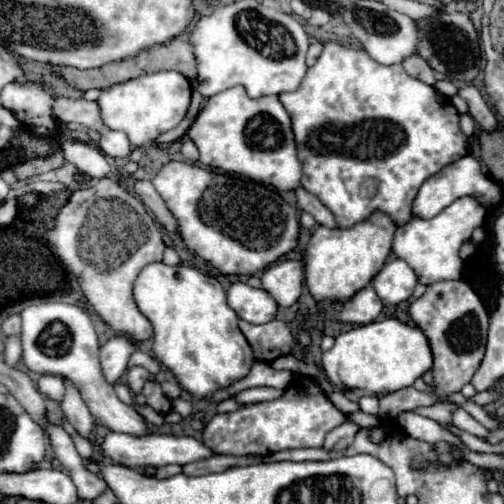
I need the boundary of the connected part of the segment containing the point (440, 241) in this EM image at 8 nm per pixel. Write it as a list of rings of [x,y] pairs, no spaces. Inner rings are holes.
[[[474,196],[458,198],[456,202],[452,202],[448,208],[444,208],[438,216],[430,220],[412,218],[406,226],[400,226],[394,234],[392,252],[414,268],[422,284],[434,284],[442,280],[460,280],[464,270],[460,248],[464,242],[470,240],[474,228],[484,226],[488,214],[490,214],[490,206],[478,202]]]

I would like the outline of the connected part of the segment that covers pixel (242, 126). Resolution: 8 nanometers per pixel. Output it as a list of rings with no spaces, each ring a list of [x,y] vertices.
[[[232,86],[204,102],[204,108],[200,110],[192,128],[188,130],[188,136],[200,150],[200,164],[204,164],[212,170],[218,170],[224,174],[246,176],[250,180],[270,184],[276,190],[296,190],[300,186],[302,162],[298,160],[298,154],[296,154],[292,120],[278,96],[262,96],[258,100],[252,100],[246,94],[244,86]]]

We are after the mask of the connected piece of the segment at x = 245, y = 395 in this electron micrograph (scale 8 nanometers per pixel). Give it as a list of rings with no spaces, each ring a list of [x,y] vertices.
[[[248,388],[244,392],[238,392],[234,400],[240,404],[252,404],[252,402],[262,402],[262,400],[274,400],[282,394],[284,390],[276,390],[276,388]]]

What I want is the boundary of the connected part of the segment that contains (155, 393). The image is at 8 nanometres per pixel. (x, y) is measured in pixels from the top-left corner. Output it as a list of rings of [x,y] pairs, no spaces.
[[[148,380],[148,382],[144,384],[142,394],[144,394],[144,398],[146,398],[146,404],[152,406],[158,414],[168,414],[168,412],[170,412],[170,408],[172,408],[172,406],[170,406],[170,400],[162,394],[158,382]]]

